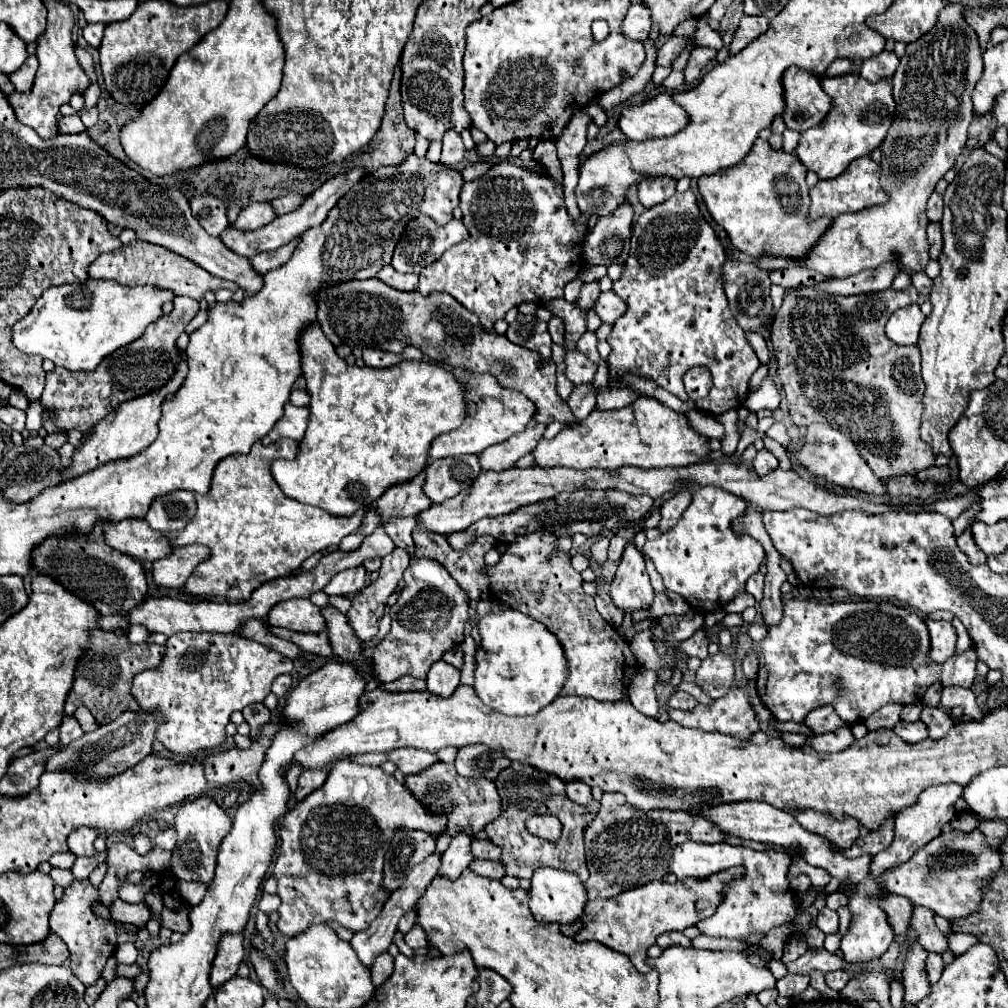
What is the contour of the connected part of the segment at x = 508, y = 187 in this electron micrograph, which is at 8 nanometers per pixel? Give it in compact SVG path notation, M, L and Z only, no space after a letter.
M497 163L493 165L485 175L481 175L479 179L475 181L469 181L461 187L461 211L463 211L463 223L465 227L469 229L469 239L451 247L451 251L445 251L441 259L437 259L435 263L427 265L423 271L421 271L421 279L419 279L419 291L423 295L429 295L431 291L443 291L443 293L449 293L453 295L461 305L465 305L471 313L475 313L481 321L481 325L485 329L493 329L495 321L503 319L505 313L511 309L511 307L517 307L521 303L537 303L537 305L547 305L551 299L557 299L557 297L563 297L563 287L577 279L579 273L583 271L585 267L585 261L583 261L583 243L585 243L585 237L587 237L587 223L589 223L589 215L579 215L577 219L571 219L569 213L567 213L567 207L565 207L565 201L563 201L563 187L559 183L555 183L549 175L543 175L543 173L533 173L533 171L527 171L519 165L513 165L513 163Z

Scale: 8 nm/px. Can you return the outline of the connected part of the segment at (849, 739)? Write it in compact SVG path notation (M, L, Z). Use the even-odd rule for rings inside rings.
M839 727L825 735L813 735L811 747L815 747L815 751L819 751L819 753L837 753L837 751L851 747L853 741L855 741L855 737L851 733L851 727Z

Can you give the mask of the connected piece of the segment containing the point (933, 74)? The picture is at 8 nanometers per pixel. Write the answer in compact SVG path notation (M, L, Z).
M949 3L939 13L935 27L927 31L923 37L919 37L915 43L907 45L907 51L901 57L901 63L891 79L897 111L895 111L895 123L891 125L885 141L881 143L881 151L883 151L881 183L891 185L891 189L887 191L891 199L885 205L869 207L859 213L839 215L829 227L829 231L811 249L811 255L807 255L805 261L799 261L801 267L809 267L817 273L823 273L827 277L837 277L837 279L855 275L863 269L879 267L881 263L887 263L891 259L897 259L901 271L907 271L907 273L913 273L913 271L919 273L925 269L929 261L929 243L925 235L929 219L925 215L925 205L935 185L939 183L939 179L943 179L943 175L955 165L955 159L965 147L967 129L973 119L971 93L981 73L983 73L983 59L981 59L977 33L965 21L965 7L959 3Z

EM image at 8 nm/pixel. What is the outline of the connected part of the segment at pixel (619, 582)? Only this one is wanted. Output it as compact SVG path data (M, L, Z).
M629 543L625 547L623 559L611 583L613 605L619 607L623 613L633 613L633 611L649 609L653 603L653 597L655 597L655 591L645 571L645 559L637 551L637 547Z

